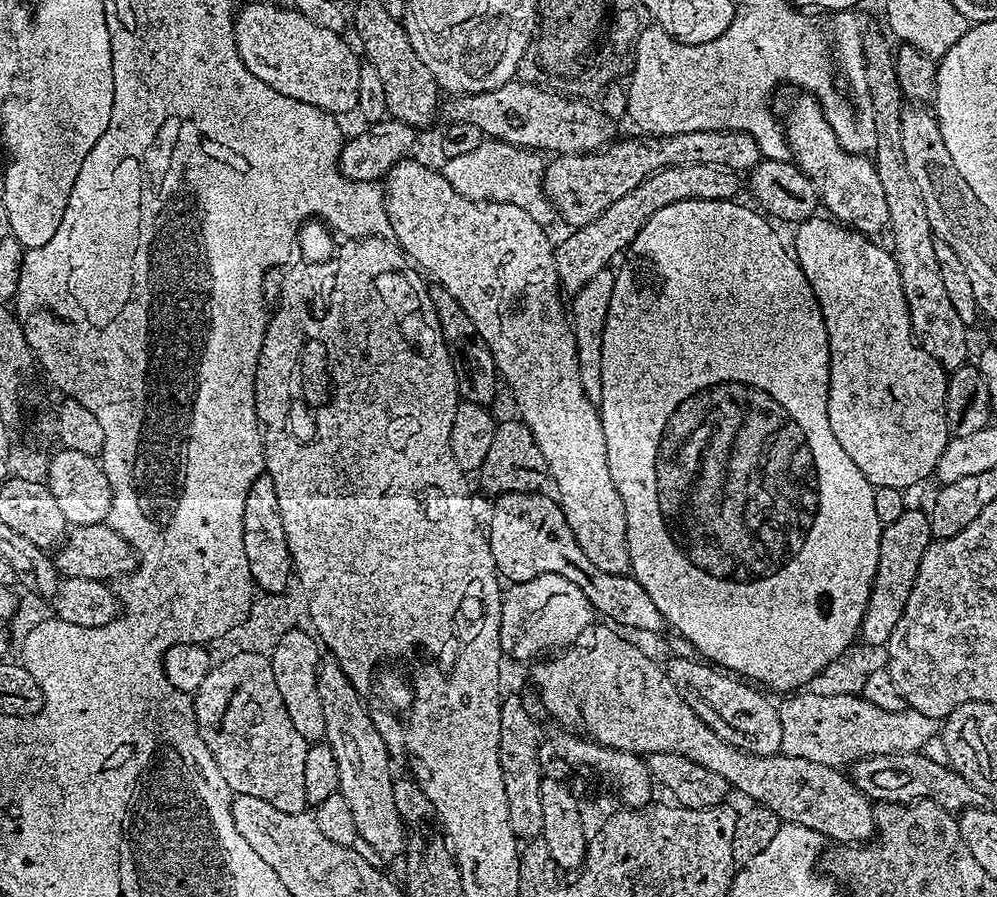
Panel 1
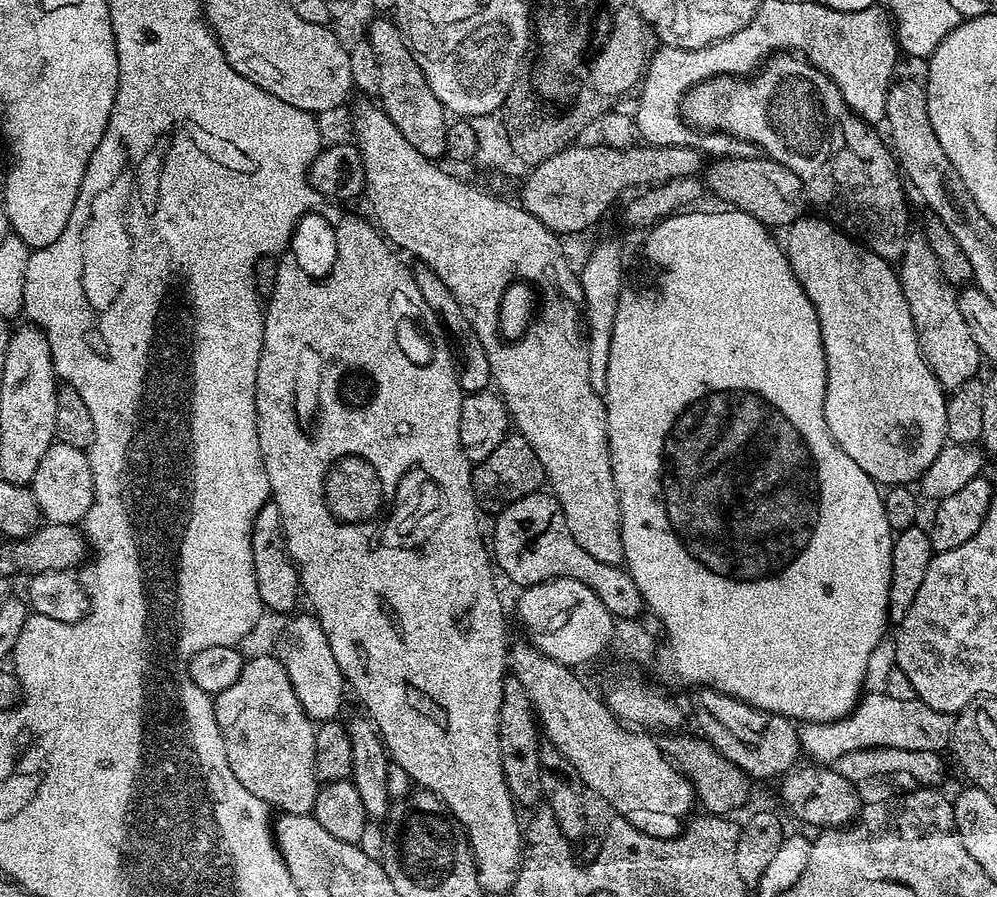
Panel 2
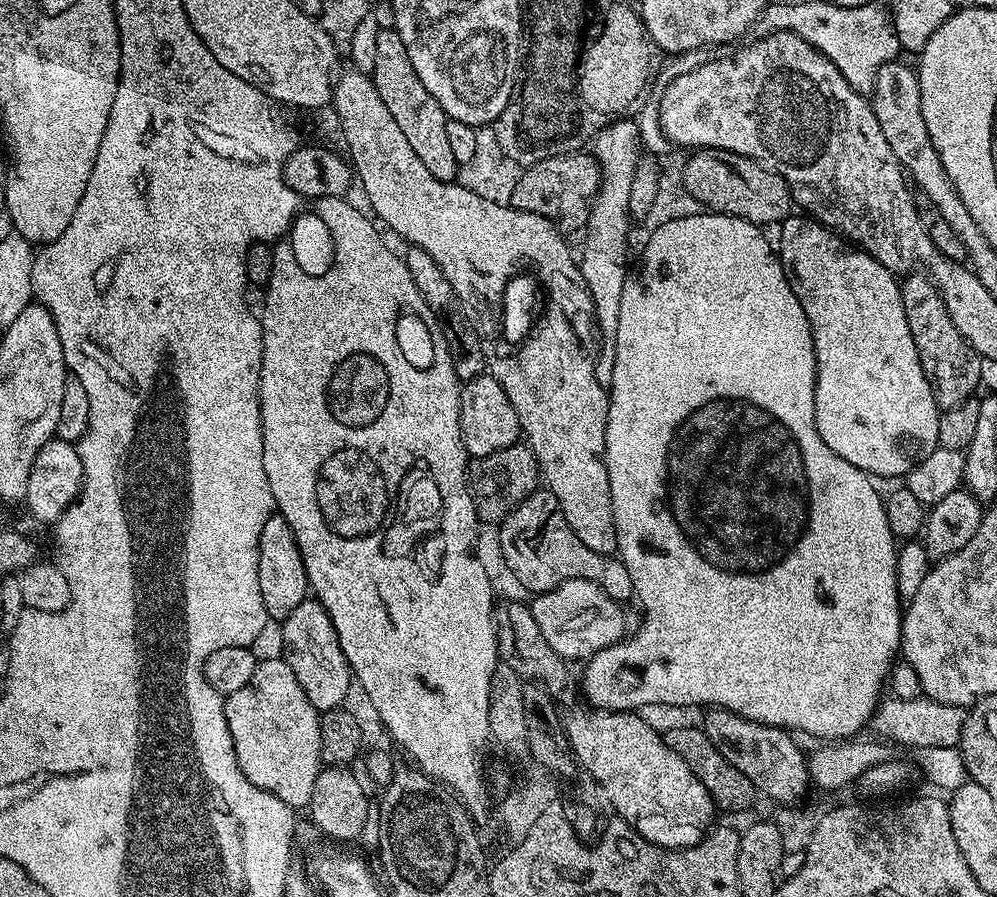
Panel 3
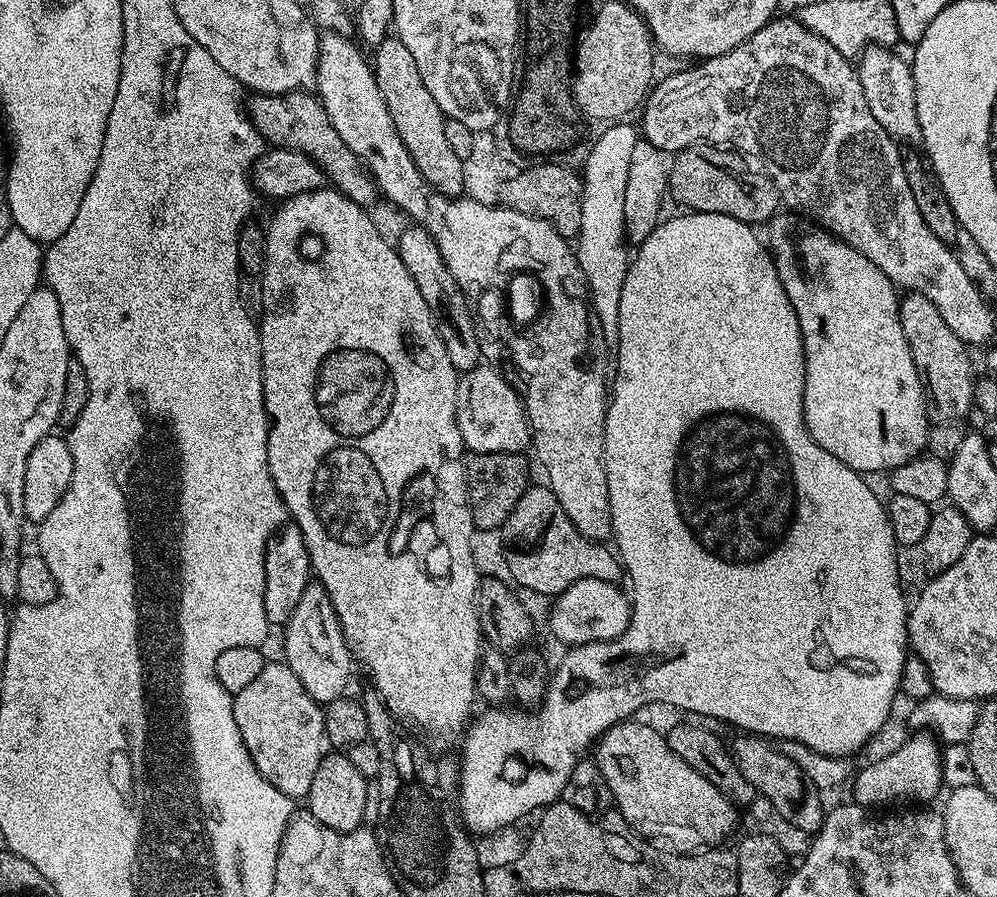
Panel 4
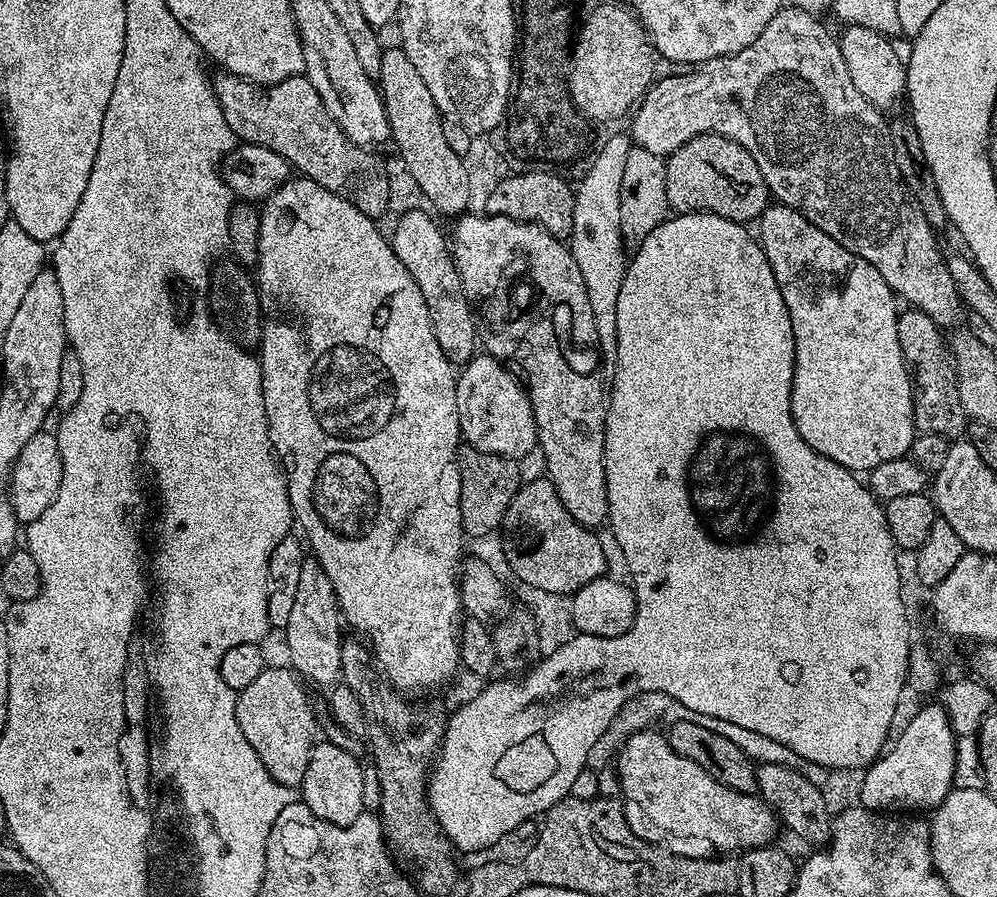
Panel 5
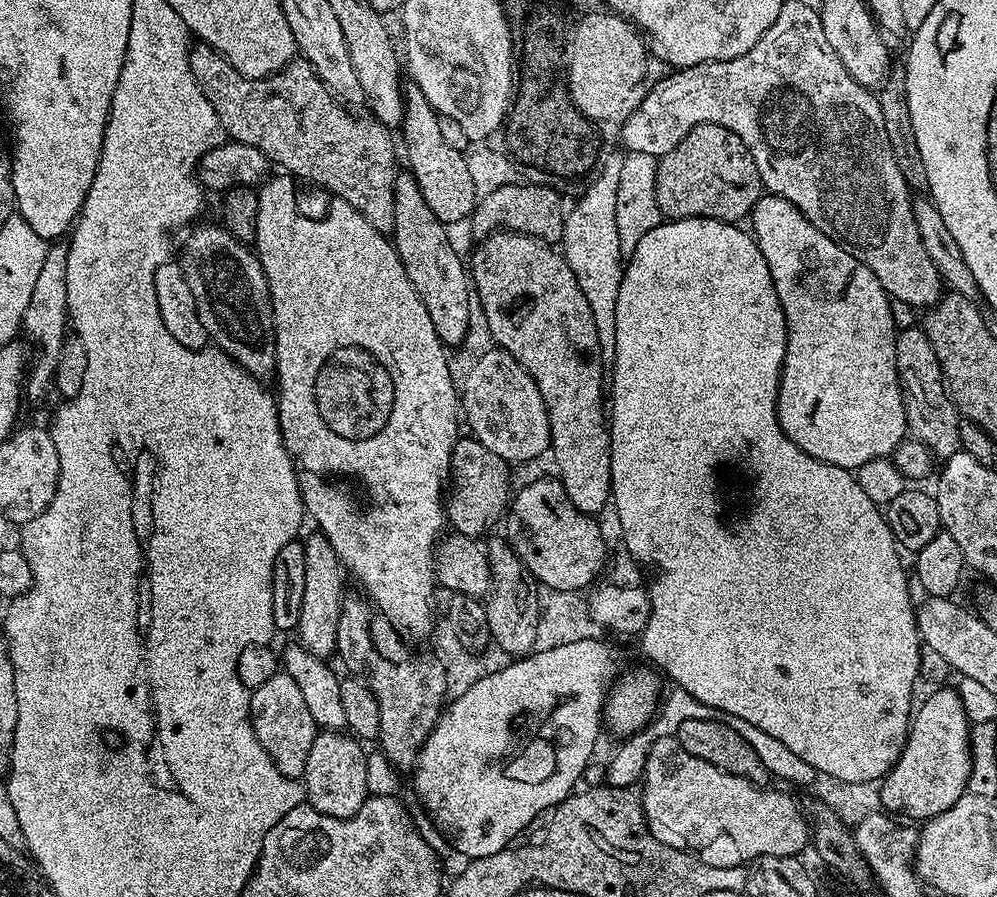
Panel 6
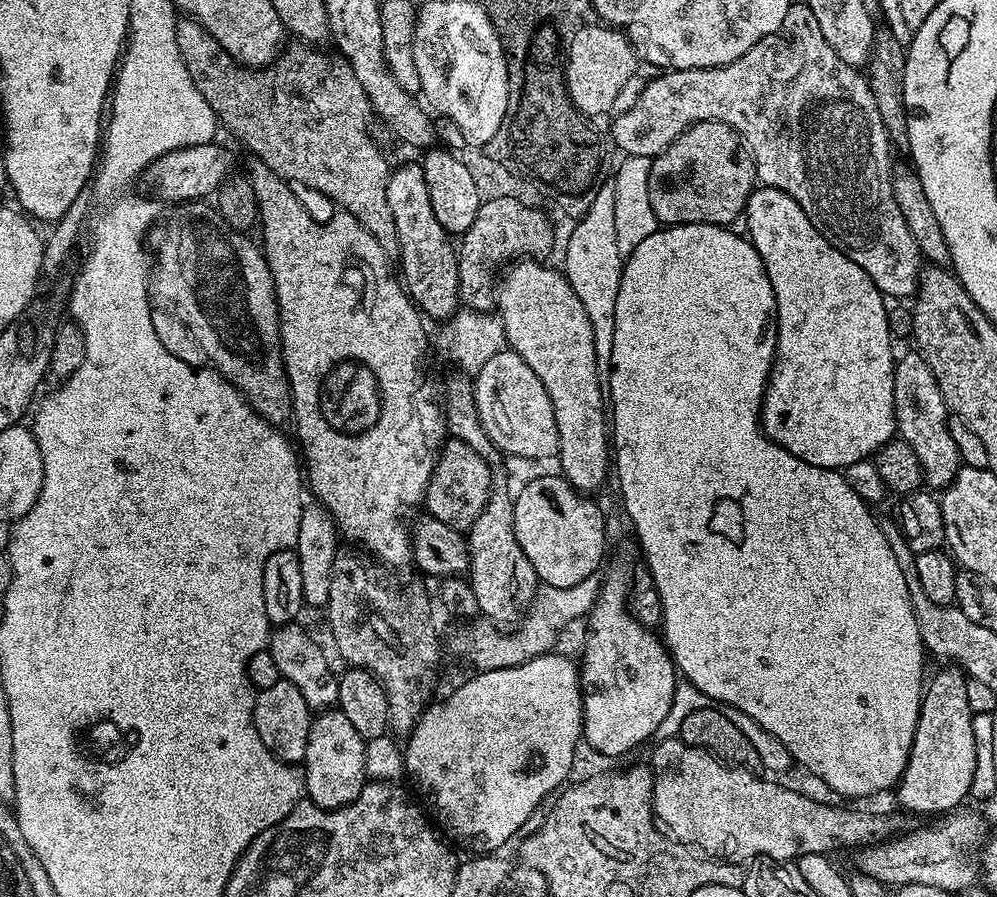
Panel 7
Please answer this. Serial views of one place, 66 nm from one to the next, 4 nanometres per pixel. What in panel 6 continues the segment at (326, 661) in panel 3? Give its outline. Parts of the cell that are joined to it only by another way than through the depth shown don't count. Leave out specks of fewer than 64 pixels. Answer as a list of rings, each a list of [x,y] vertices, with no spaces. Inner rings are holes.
[[[313,534],[309,540],[303,541],[304,557],[306,558],[306,572],[302,585],[302,604],[298,614],[294,632],[298,637],[298,643],[309,651],[310,654],[328,658],[335,653],[336,635],[338,634],[338,618],[340,617],[340,576],[342,569],[340,560],[334,554],[330,542],[319,534]]]

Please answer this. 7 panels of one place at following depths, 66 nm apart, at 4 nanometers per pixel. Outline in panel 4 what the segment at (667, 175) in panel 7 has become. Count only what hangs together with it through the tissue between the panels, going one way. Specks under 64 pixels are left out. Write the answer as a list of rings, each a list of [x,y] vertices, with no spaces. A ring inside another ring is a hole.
[[[691,144],[675,153],[668,169],[667,191],[671,198],[685,204],[685,209],[726,214],[753,226],[767,225],[782,204],[771,178],[753,167],[741,153],[718,144]]]

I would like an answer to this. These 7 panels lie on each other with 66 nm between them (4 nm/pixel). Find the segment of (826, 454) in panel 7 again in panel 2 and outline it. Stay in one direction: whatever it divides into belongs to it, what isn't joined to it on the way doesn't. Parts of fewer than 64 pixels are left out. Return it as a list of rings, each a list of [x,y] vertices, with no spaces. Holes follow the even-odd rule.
[[[801,215],[800,219],[794,221],[793,224],[787,225],[786,233],[788,232],[788,237],[783,237],[782,247],[784,253],[788,256],[790,270],[794,274],[794,278],[798,278],[802,290],[806,290],[806,297],[810,298],[810,302],[813,303],[818,316],[818,326],[821,328],[822,346],[824,347],[826,366],[828,367],[824,421],[838,447],[846,454],[850,454],[850,458],[854,458],[854,462],[858,462],[858,466],[862,466],[862,470],[866,470],[866,474],[870,474],[870,478],[875,480],[877,485],[915,485],[930,466],[930,462],[934,462],[934,458],[938,458],[938,454],[944,449],[948,440],[948,431],[946,430],[946,406],[948,401],[945,389],[940,387],[940,383],[930,370],[930,366],[924,361],[924,355],[920,353],[918,338],[914,330],[914,318],[910,318],[910,306],[906,306],[906,294],[902,294],[897,269],[889,261],[884,260],[878,254],[874,254],[863,244],[853,240],[851,236],[847,236],[845,232],[841,232],[836,225],[829,224],[819,215],[808,215]]]

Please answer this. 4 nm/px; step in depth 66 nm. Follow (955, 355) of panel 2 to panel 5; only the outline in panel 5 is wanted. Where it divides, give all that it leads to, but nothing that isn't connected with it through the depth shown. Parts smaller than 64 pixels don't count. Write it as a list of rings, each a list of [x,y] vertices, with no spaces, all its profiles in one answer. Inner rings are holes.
[[[913,307],[904,311],[896,318],[898,342],[902,346],[904,365],[910,370],[912,378],[912,401],[917,433],[943,436],[945,440],[955,442],[965,435],[969,419],[958,398],[956,365],[952,362],[949,341],[940,333],[943,332],[941,325],[934,323],[925,312]]]

